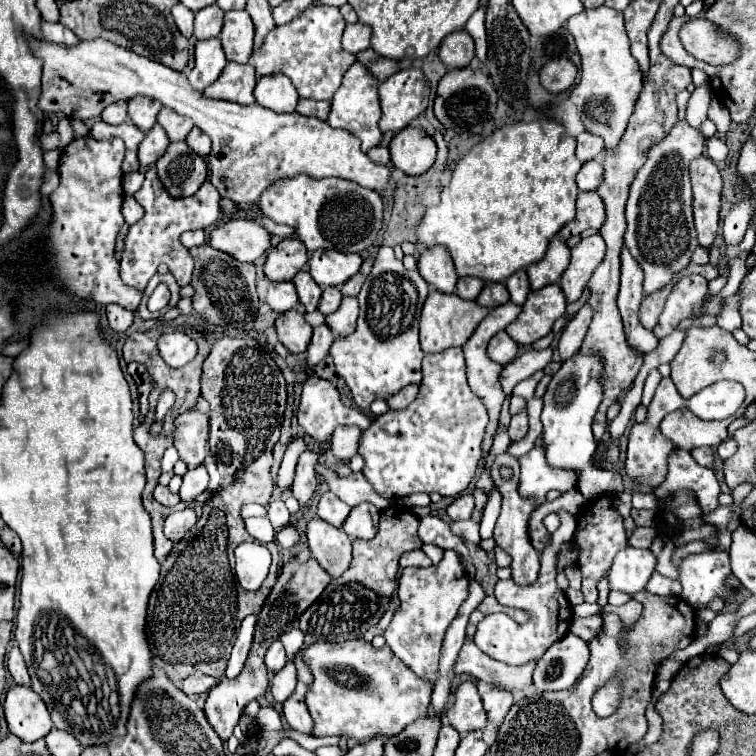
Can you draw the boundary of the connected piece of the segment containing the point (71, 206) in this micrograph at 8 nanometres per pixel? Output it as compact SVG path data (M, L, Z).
M90 136L70 142L60 158L60 186L50 194L54 220L48 230L48 266L54 268L52 276L80 298L90 298L98 304L120 304L126 310L136 310L142 292L122 284L118 262L114 258L116 234L124 224L120 206L124 200L122 190L122 140L98 142Z

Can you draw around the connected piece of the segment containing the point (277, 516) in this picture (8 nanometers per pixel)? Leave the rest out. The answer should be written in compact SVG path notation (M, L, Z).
M272 500L272 502L268 504L268 518L270 518L270 522L272 522L274 528L282 528L282 526L288 524L290 512L288 512L288 508L284 506L282 500Z

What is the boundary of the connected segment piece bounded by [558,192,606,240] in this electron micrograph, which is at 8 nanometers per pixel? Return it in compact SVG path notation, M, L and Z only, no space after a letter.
M580 192L578 200L576 200L576 218L570 220L560 232L558 236L562 240L574 236L574 234L582 234L588 228L600 228L604 222L604 204L602 198L596 192Z

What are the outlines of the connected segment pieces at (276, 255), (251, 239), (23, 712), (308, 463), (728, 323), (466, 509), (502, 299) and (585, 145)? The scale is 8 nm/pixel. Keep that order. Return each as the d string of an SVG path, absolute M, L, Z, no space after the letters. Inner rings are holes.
M286 238L268 252L264 274L272 282L292 280L308 262L308 250L298 238Z
M236 218L216 226L208 242L246 264L258 260L270 250L270 232L254 220Z
M16 684L6 692L4 716L8 730L24 742L44 738L54 726L48 706L32 690L32 686L26 684Z
M304 452L298 460L298 466L296 466L296 476L294 476L294 482L290 486L294 498L300 502L300 506L306 506L308 500L312 498L316 486L318 486L318 480L316 480L316 472L314 472L314 466L316 466L316 460L318 456L314 452Z
M738 290L736 294L728 296L728 298L722 302L724 306L722 306L722 312L718 314L718 326L726 328L728 332L732 332L734 328L740 328L740 312L738 312L740 300L742 300L742 294L740 294L740 290Z
M462 494L446 508L446 514L450 516L450 520L468 520L472 516L472 512L474 512L474 496L472 494Z
M488 282L488 284L482 288L480 296L476 298L478 304L488 306L488 308L492 308L492 306L500 306L500 304L506 304L508 300L510 300L510 296L508 296L508 290L506 290L504 282Z
M582 132L578 138L578 146L576 146L576 158L580 162L588 162L594 160L602 154L604 150L604 140L600 136L590 136L590 132Z

